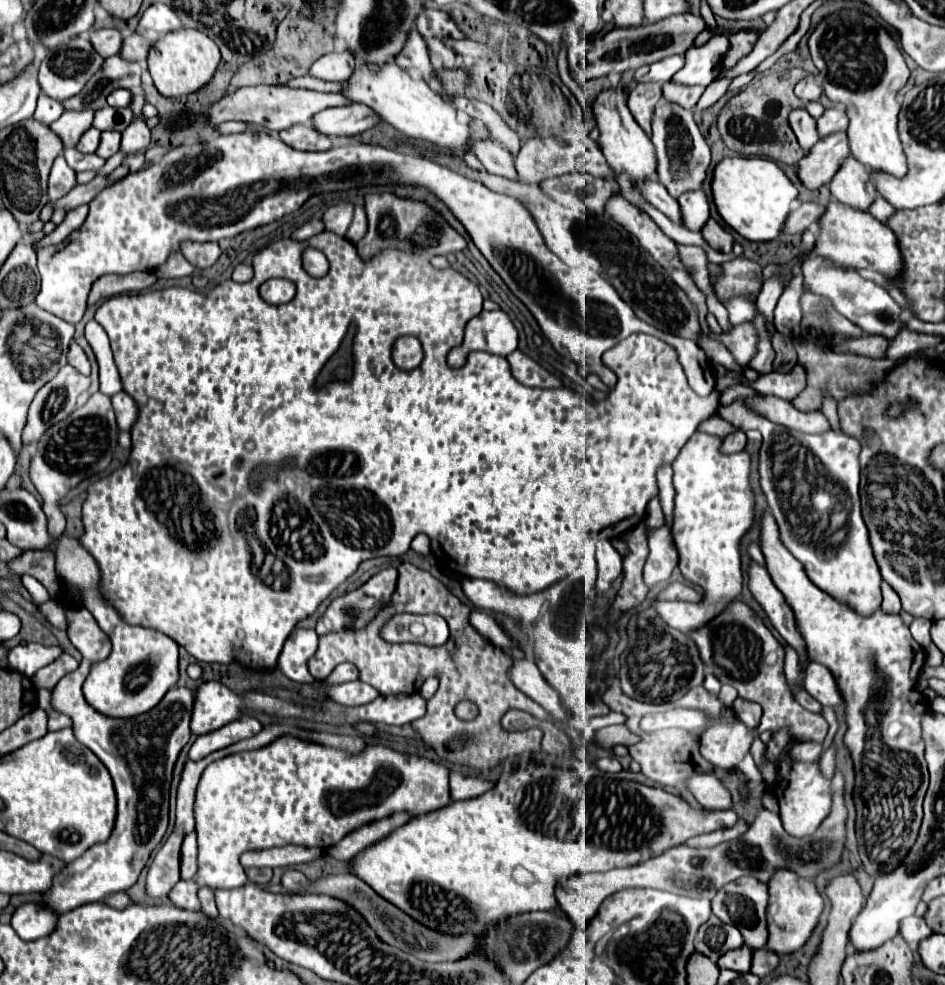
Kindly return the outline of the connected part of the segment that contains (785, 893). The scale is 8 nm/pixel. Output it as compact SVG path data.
M786 870L776 872L772 882L768 884L768 892L770 892L768 910L766 910L768 932L770 932L768 948L776 954L792 954L792 952L800 950L812 936L812 930L816 928L820 914L824 910L824 900L818 894L814 882L802 880L794 872L786 872Z

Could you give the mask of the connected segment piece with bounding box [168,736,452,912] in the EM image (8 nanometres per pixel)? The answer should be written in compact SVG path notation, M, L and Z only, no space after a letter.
M292 736L278 738L266 748L252 752L238 752L222 760L212 762L198 784L196 792L196 834L198 834L198 874L194 880L180 880L169 899L186 910L200 911L200 901L196 898L198 888L238 888L248 882L246 872L239 863L240 854L254 848L274 848L274 846L306 846L306 848L332 848L348 832L396 812L410 812L410 818L424 816L452 802L448 770L426 758L398 754L384 746L368 746L358 756L348 756L342 750L302 742Z

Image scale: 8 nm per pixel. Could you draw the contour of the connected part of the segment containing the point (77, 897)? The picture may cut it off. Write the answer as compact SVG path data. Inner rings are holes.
M84 606L66 608L66 620L68 620L68 638L82 654L82 660L74 672L66 674L52 688L52 706L58 712L64 712L72 718L72 722L74 722L72 728L74 728L74 736L78 738L78 742L88 746L102 760L102 764L108 768L108 772L114 780L114 788L116 788L118 814L116 814L116 824L114 824L110 838L102 844L94 844L80 858L70 862L68 868L64 868L64 872L60 876L56 876L56 882L50 888L50 892L46 892L48 908L52 908L60 914L64 914L72 908L78 908L82 904L88 904L88 902L100 902L110 894L128 890L138 880L150 852L160 844L160 840L168 828L168 792L170 792L170 782L172 782L172 768L176 764L180 750L190 740L190 720L192 720L192 708L194 708L194 690L174 686L166 692L166 696L160 700L160 704L154 710L140 714L136 718L128 718L128 720L116 720L116 718L106 720L106 716L96 712L86 702L84 694L82 694L82 684L84 684L86 676L90 674L92 664L102 662L110 656L110 638L100 630L96 620L90 616L90 612Z

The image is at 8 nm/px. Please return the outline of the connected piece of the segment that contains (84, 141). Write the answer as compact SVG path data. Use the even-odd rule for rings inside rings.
M88 128L88 132L84 132L80 142L76 144L76 150L84 152L84 154L92 154L92 152L96 152L98 144L100 144L100 130Z

